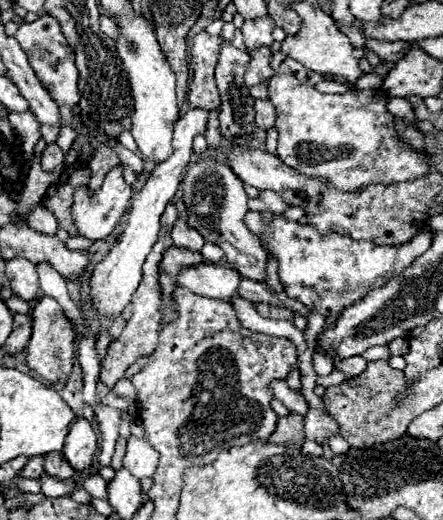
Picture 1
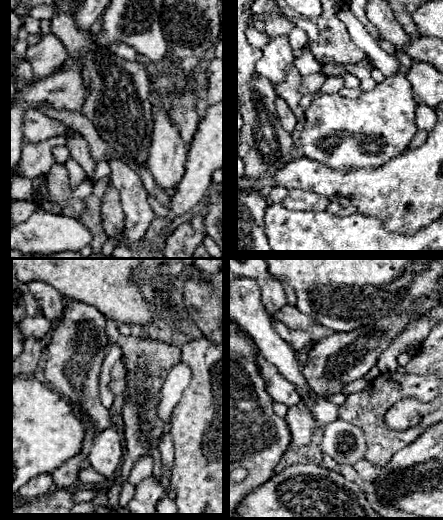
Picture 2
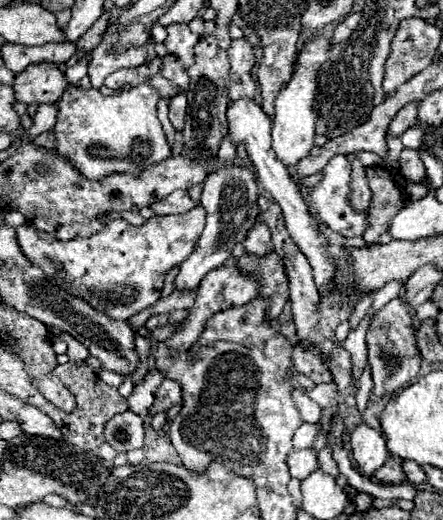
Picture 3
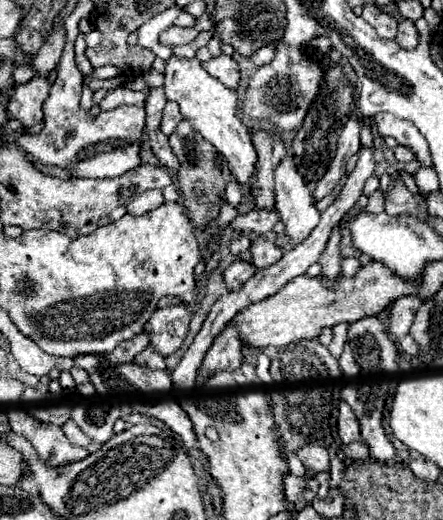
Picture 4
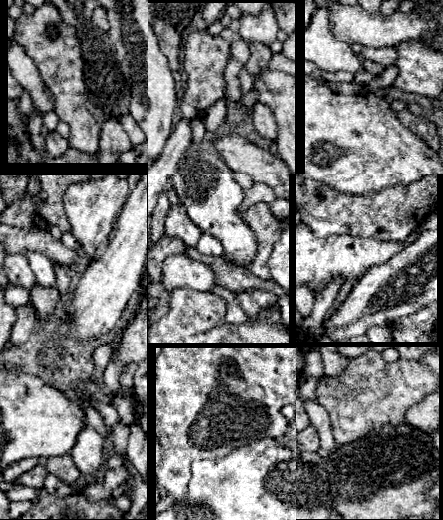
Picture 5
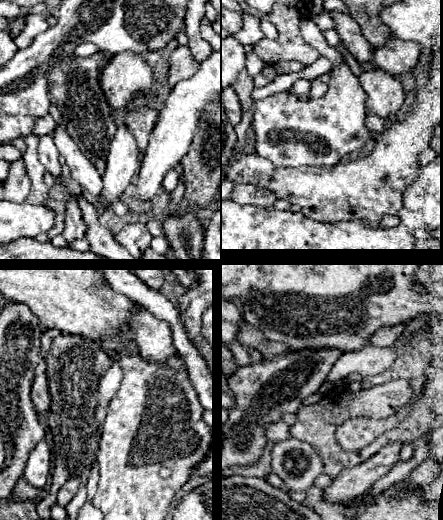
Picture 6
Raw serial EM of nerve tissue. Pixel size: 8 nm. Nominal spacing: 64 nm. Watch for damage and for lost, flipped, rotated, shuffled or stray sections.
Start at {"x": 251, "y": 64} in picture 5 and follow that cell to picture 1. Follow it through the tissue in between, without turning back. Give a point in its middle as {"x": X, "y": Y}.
{"x": 259, "y": 71}

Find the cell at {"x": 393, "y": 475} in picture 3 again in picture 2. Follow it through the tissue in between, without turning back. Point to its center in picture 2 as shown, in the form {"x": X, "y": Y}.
{"x": 89, "y": 477}

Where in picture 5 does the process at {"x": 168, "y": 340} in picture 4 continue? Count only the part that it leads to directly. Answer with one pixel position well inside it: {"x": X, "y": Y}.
{"x": 207, "y": 190}

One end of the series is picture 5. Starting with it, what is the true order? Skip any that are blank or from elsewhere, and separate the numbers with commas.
5, 1, 3, 2, 6, 4

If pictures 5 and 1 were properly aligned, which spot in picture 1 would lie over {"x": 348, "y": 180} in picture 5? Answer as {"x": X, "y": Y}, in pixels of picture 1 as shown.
{"x": 350, "y": 187}

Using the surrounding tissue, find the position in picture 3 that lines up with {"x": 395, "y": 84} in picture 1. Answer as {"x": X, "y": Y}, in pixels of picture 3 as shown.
{"x": 59, "y": 89}

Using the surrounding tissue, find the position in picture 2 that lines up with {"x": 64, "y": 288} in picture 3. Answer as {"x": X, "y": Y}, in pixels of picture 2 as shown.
{"x": 398, "y": 295}

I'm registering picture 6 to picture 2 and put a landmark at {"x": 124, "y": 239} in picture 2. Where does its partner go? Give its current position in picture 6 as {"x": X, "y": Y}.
{"x": 78, "y": 229}

